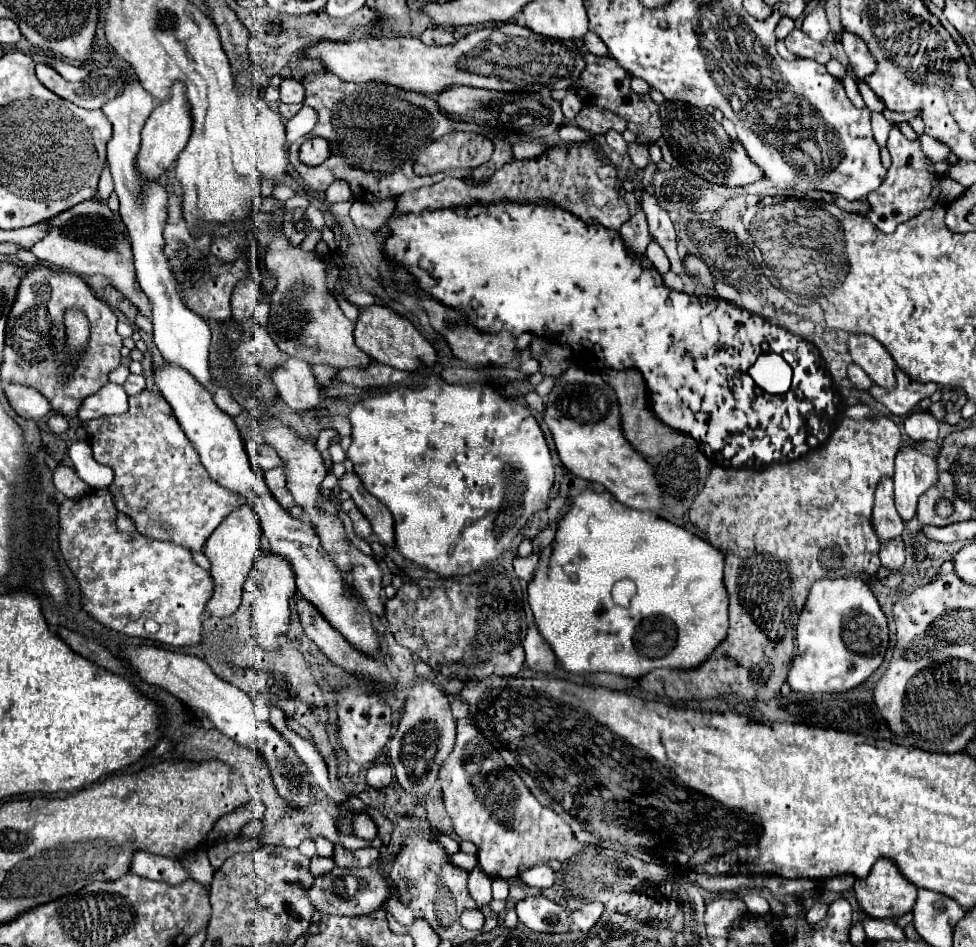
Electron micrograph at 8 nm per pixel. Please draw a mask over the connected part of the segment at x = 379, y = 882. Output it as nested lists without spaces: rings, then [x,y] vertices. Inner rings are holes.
[[[334,868],[330,874],[324,874],[314,880],[314,886],[310,888],[308,896],[320,914],[362,916],[382,908],[382,904],[390,898],[390,884],[374,868]]]

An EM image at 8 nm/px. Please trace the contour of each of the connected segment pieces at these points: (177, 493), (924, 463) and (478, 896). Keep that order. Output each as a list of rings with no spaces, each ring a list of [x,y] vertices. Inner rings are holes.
[[[144,390],[140,396],[130,396],[130,410],[126,414],[88,420],[84,426],[90,436],[88,440],[94,450],[94,460],[114,470],[114,482],[108,490],[116,502],[116,508],[124,508],[124,512],[128,512],[136,520],[138,532],[142,536],[148,536],[150,540],[176,542],[190,552],[204,552],[208,536],[216,530],[224,516],[228,516],[232,508],[244,504],[244,498],[240,494],[222,488],[208,476],[206,468],[196,456],[196,450],[172,416],[170,404],[160,394]]]
[[[902,444],[896,454],[896,470],[894,470],[894,500],[896,510],[904,524],[912,520],[916,514],[916,500],[922,492],[926,492],[938,476],[936,456],[928,456],[918,450],[918,446]]]
[[[476,866],[468,876],[468,892],[478,908],[486,906],[492,900],[490,886],[492,886],[492,878],[484,876],[484,872],[480,872],[480,868]]]

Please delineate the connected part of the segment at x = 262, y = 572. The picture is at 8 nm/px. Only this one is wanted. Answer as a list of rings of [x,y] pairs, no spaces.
[[[260,554],[254,570],[252,570],[256,582],[258,582],[258,592],[256,592],[256,602],[254,602],[254,620],[256,620],[256,642],[262,650],[274,652],[280,648],[280,636],[286,636],[290,630],[290,606],[288,600],[294,596],[296,586],[292,578],[292,570],[288,570],[288,564],[280,556],[272,554]]]

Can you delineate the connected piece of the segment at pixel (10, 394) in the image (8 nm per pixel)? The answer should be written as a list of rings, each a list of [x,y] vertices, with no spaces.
[[[6,384],[4,386],[4,394],[6,394],[10,406],[16,410],[16,414],[26,418],[26,420],[40,422],[52,410],[48,400],[38,390],[30,388],[30,386],[20,386],[20,384],[12,386],[12,384]]]

